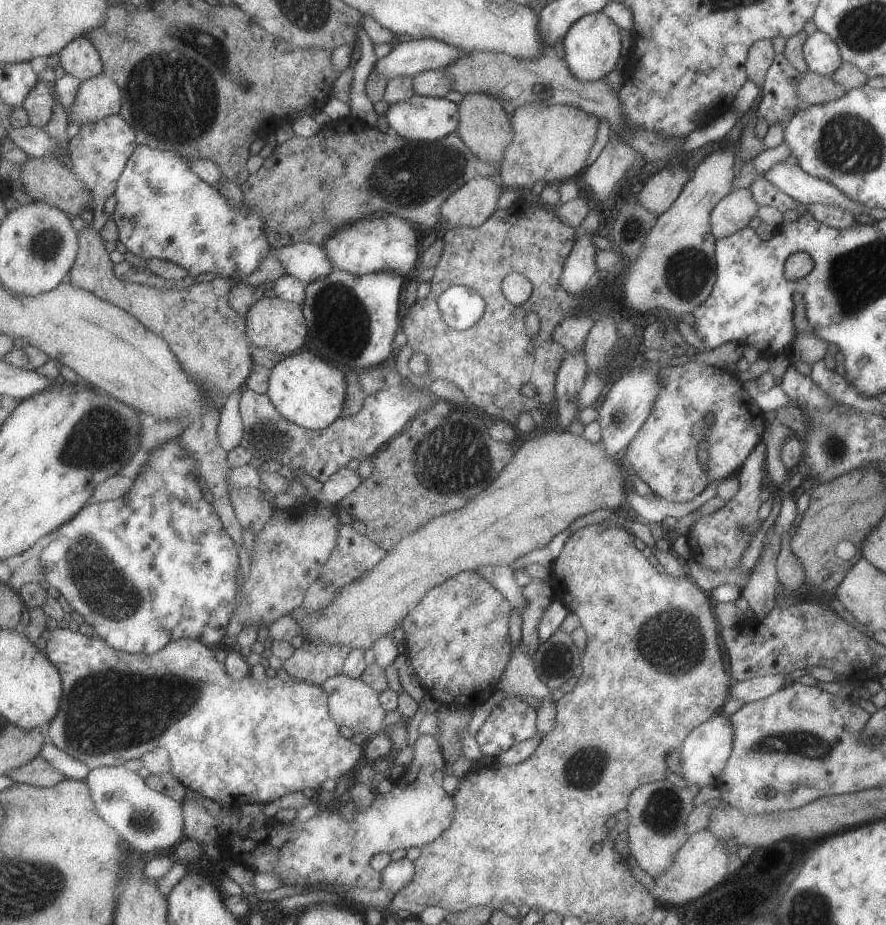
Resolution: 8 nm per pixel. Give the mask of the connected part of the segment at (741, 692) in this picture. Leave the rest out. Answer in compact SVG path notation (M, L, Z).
M780 675L761 676L747 681L737 681L736 684L729 687L728 697L741 700L743 703L751 703L781 690L788 683L790 683L788 679Z

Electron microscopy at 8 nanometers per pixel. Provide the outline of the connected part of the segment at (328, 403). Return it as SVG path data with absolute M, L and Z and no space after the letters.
M304 348L289 355L271 370L268 396L287 420L310 430L328 428L345 411L348 399L345 369Z

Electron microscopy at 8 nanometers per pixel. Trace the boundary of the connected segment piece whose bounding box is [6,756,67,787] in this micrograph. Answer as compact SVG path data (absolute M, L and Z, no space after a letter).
M39 756L23 768L15 768L13 772L7 772L6 776L15 783L26 783L39 787L57 786L63 780L67 780L67 776L59 772L55 766L51 766L43 756Z

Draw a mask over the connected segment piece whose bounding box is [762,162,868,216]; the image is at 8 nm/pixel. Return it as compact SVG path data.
M778 162L762 175L769 184L787 194L789 198L801 205L825 204L835 206L851 216L866 214L868 209L863 204L849 200L833 184L805 174L795 164Z

